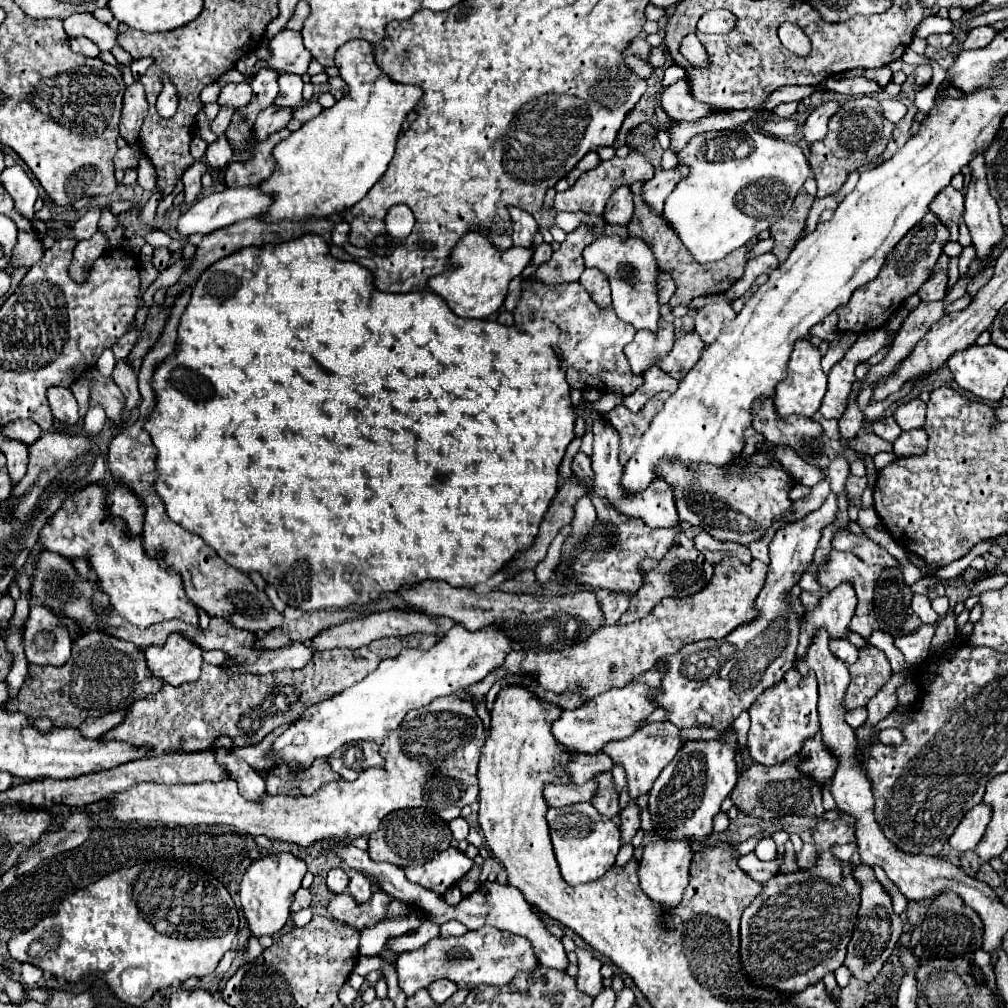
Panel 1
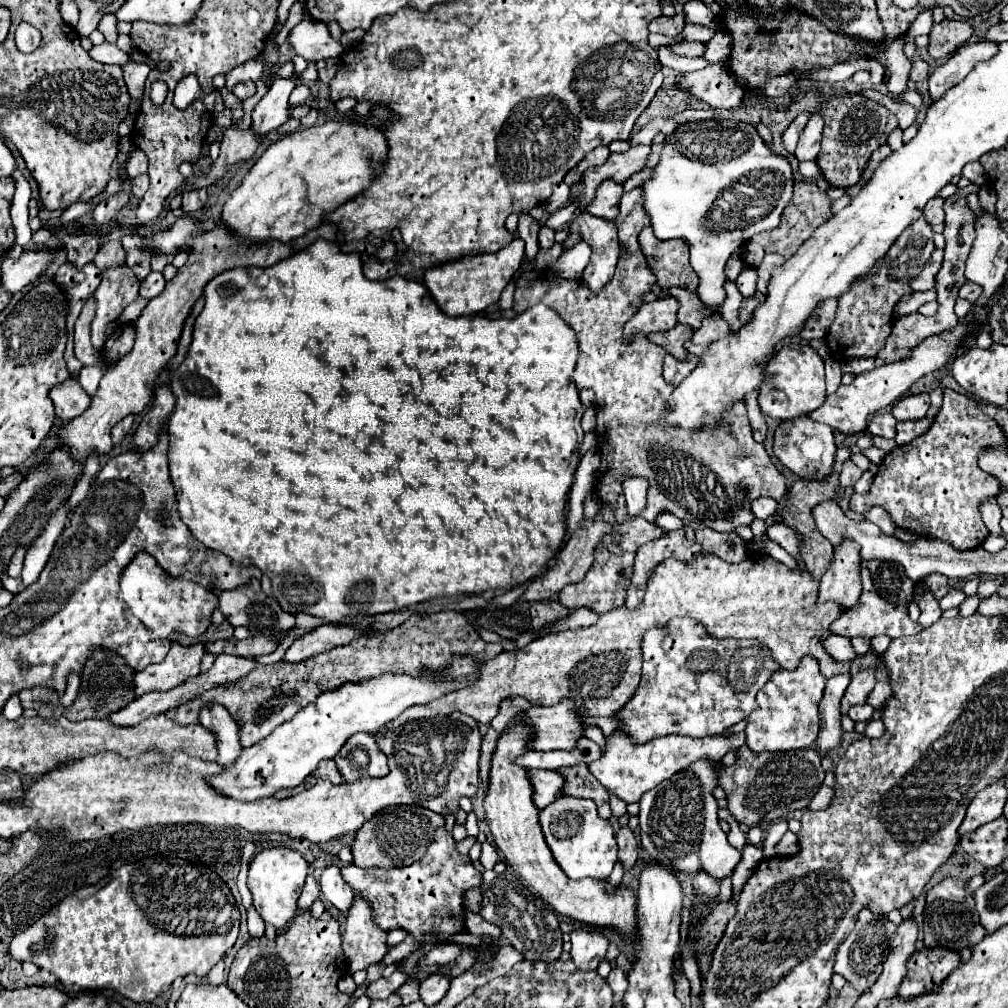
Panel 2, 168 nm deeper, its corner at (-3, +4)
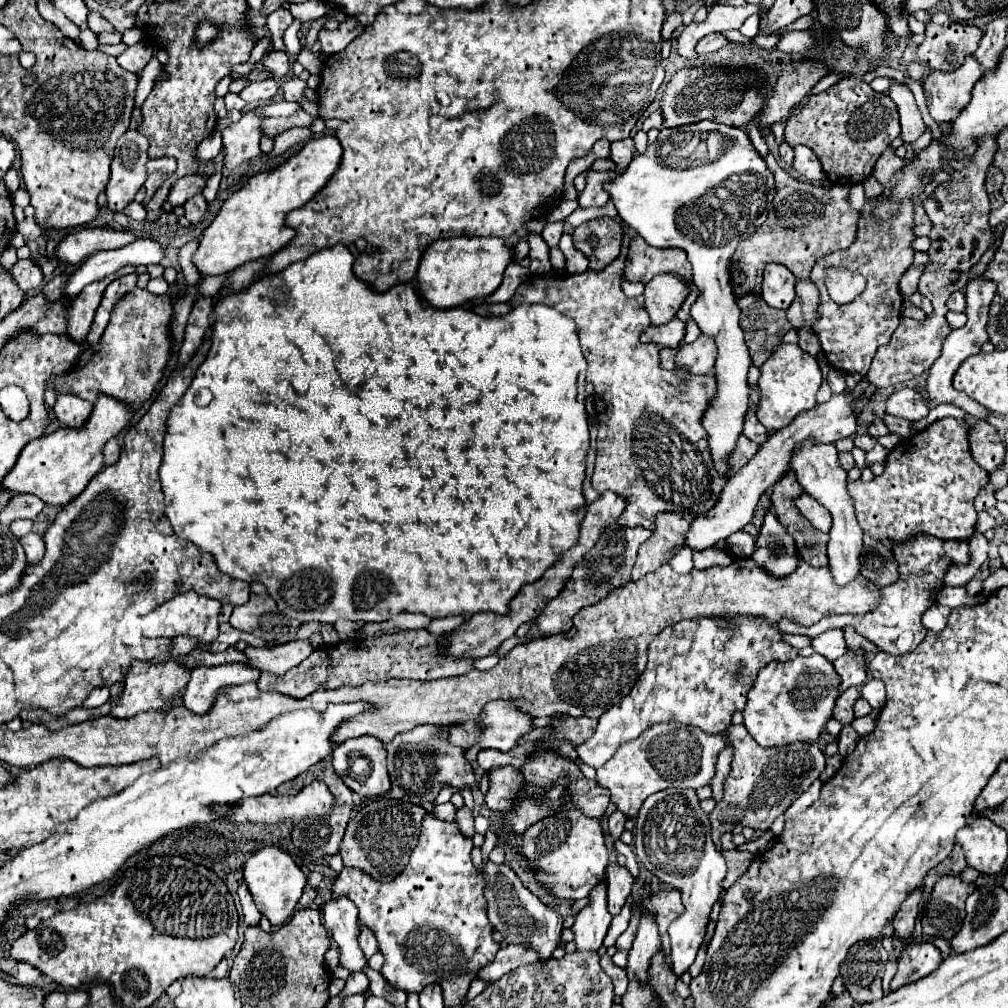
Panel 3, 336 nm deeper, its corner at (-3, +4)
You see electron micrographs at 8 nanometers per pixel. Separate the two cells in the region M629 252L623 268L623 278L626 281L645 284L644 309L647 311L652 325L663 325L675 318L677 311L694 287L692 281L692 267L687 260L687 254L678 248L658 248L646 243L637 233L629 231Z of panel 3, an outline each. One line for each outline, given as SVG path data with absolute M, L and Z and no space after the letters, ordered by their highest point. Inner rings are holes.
M629 231L629 252L623 268L623 278L626 281L647 284L653 277L673 273L683 278L691 288L692 267L687 260L687 254L678 248L658 248L646 243L637 233Z
M673 273L655 276L645 284L644 309L652 325L663 325L675 318L689 291L688 283Z

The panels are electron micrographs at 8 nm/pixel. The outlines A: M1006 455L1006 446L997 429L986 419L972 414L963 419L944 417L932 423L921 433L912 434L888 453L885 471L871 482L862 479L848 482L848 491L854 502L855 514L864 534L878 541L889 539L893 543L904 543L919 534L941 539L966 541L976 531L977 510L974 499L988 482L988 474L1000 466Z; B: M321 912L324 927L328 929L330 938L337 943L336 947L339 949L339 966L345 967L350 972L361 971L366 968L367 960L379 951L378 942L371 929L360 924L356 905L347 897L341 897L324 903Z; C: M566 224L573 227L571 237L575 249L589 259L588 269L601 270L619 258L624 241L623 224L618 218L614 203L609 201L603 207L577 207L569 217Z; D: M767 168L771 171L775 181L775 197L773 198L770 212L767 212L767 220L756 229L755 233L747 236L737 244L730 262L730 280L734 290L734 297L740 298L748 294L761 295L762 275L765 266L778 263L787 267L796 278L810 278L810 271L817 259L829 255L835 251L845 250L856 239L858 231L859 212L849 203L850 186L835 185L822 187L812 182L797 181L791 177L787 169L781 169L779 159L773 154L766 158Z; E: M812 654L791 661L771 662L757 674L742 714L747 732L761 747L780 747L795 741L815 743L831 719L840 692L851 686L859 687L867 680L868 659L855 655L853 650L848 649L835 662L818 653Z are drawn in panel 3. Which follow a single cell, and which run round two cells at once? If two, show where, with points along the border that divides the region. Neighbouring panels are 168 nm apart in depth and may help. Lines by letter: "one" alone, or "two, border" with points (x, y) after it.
A: two, border (961, 420), (967, 425), (969, 455), (988, 473)
B: two, border (360, 924), (357, 942), (362, 954), (367, 959)
C: two, border (616, 219), (608, 215), (598, 216), (573, 228)
D: one
E: two, border (833, 662), (832, 665), (839, 677), (840, 691)

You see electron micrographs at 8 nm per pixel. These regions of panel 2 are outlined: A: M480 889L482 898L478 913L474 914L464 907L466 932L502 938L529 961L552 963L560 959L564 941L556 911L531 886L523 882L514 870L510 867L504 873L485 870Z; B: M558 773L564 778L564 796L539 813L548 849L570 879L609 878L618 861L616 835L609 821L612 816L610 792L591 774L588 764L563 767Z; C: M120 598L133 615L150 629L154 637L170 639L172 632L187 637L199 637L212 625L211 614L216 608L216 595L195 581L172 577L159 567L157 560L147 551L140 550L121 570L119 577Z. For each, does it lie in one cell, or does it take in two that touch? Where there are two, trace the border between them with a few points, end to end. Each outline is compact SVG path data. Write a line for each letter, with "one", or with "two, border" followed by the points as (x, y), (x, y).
A: two, border (477, 913), (485, 920), (496, 924), (500, 928), (502, 937)
B: two, border (564, 796), (589, 798), (596, 806), (598, 814), (608, 820)
C: one

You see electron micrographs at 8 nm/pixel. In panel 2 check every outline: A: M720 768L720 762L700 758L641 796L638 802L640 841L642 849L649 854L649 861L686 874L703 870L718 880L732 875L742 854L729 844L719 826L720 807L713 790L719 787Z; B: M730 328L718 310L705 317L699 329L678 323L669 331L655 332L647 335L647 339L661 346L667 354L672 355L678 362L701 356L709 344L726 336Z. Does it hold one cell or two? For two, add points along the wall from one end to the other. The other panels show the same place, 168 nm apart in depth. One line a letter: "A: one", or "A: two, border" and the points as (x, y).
A: one
B: two, border (694, 330), (684, 345), (691, 358)

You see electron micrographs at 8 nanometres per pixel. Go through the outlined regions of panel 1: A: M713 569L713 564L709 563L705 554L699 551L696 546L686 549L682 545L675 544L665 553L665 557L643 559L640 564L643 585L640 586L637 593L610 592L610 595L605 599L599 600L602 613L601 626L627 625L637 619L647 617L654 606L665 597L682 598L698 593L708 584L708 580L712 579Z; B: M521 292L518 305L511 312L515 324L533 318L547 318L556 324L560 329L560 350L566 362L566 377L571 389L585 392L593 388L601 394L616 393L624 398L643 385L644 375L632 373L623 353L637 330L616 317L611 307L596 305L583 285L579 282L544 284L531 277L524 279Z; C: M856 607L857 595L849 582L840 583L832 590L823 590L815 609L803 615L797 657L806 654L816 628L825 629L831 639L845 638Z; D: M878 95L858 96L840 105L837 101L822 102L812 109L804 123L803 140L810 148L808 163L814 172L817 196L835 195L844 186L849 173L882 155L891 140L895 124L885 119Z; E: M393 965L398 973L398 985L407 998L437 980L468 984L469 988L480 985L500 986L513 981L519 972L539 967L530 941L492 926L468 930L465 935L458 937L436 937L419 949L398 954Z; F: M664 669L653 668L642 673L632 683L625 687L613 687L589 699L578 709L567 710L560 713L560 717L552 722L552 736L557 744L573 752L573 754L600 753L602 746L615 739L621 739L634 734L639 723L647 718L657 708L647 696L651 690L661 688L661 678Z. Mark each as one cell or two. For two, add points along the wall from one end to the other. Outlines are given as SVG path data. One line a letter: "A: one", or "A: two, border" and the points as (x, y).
A: two, border (633, 594), (629, 599), (628, 606), (618, 619), (619, 623)
B: one
C: one
D: two, border (841, 105), (829, 117), (826, 133), (823, 138), (817, 140), (810, 148)
E: one
F: one

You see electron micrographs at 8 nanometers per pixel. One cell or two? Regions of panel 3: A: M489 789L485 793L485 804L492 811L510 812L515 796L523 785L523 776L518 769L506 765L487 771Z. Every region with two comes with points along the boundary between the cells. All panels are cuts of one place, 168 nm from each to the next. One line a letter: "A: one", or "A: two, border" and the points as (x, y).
A: one

